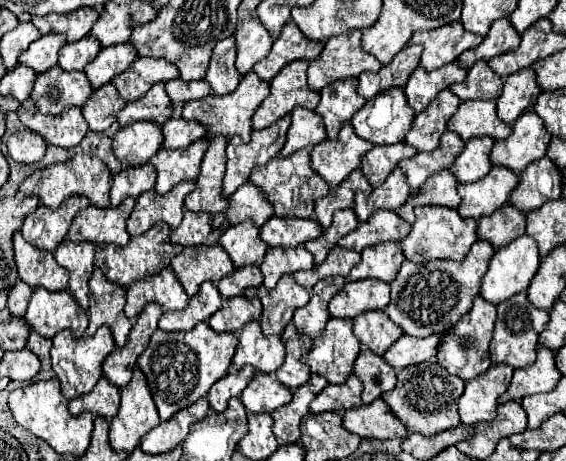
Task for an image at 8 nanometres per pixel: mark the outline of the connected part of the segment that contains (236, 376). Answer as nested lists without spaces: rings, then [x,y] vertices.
[[[244,365],[242,371],[232,371],[222,377],[208,393],[208,403],[216,413],[222,413],[228,405],[228,399],[232,397],[240,397],[240,393],[244,391],[244,387],[252,381],[254,377],[254,369],[250,369],[250,365]]]

